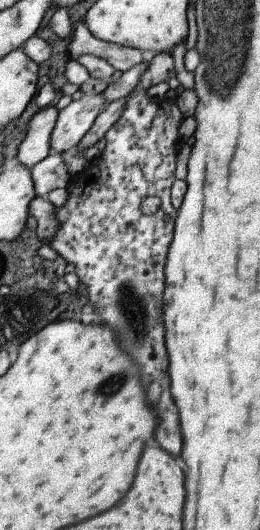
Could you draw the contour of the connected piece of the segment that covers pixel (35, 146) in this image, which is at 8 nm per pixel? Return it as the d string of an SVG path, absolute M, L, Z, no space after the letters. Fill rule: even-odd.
M46 106L28 116L25 137L18 146L16 158L28 169L43 160L50 152L49 137L54 127L58 110Z

